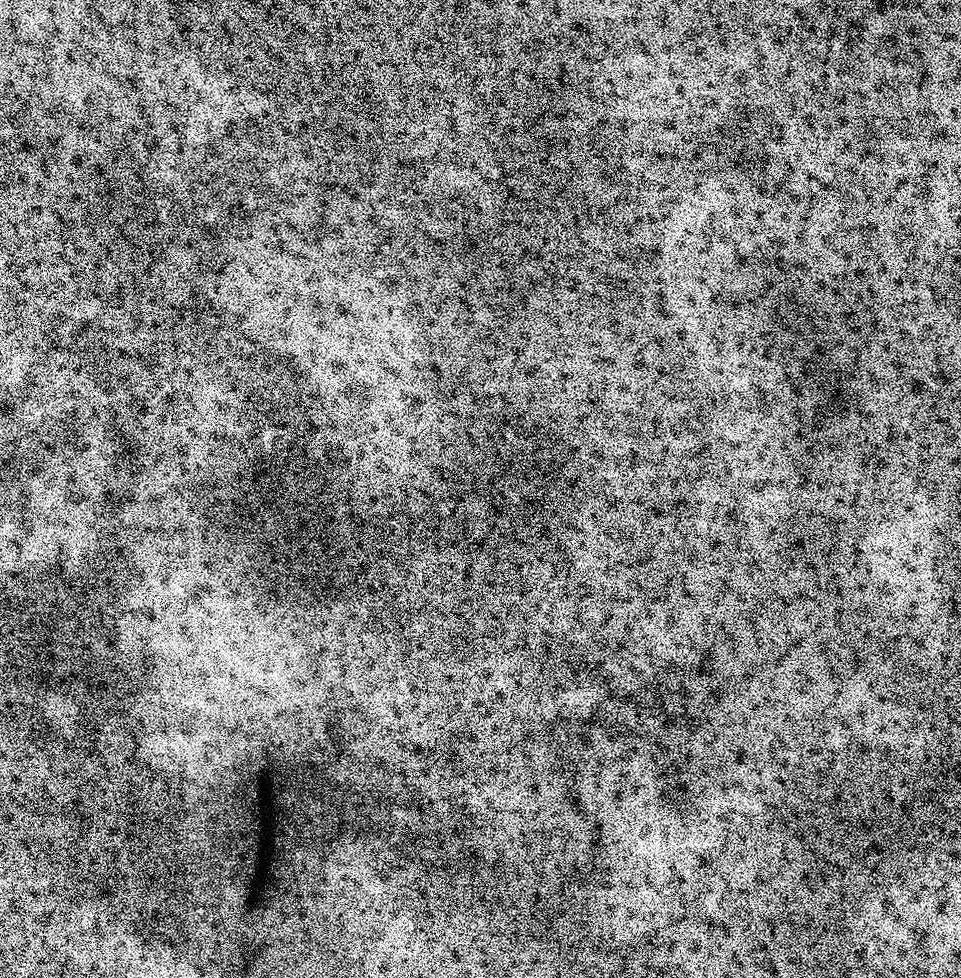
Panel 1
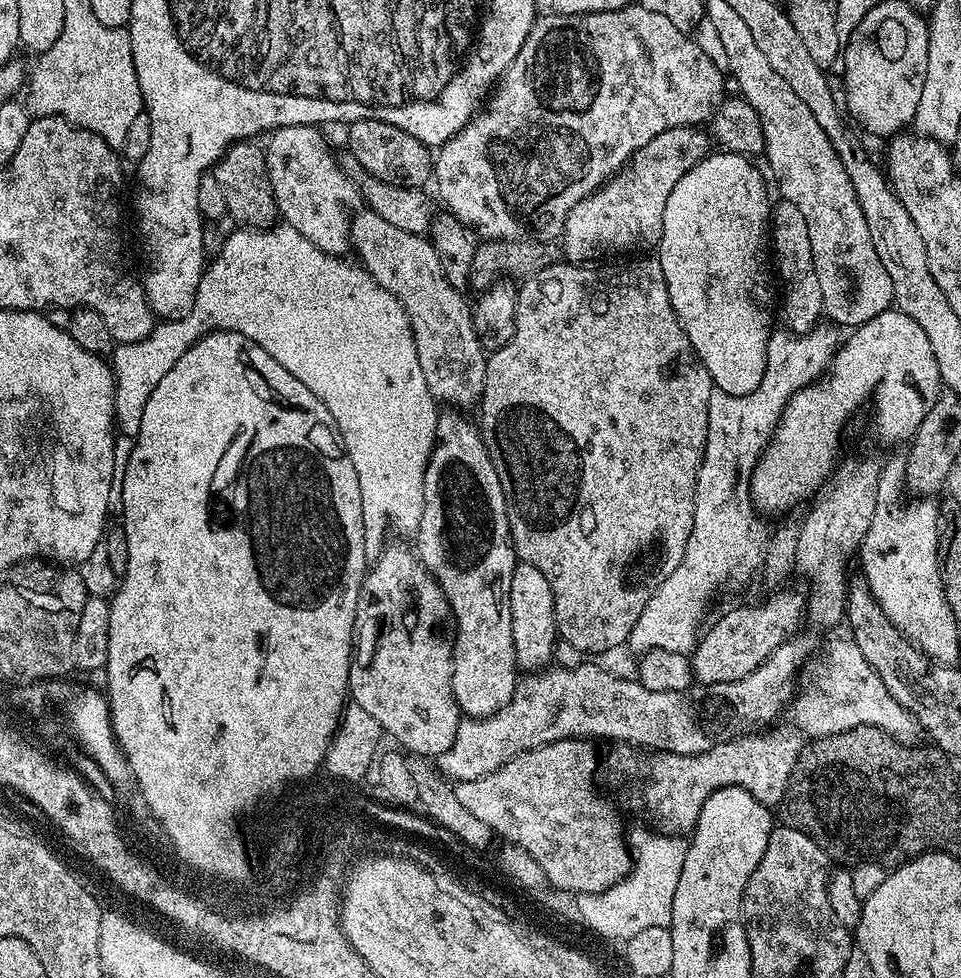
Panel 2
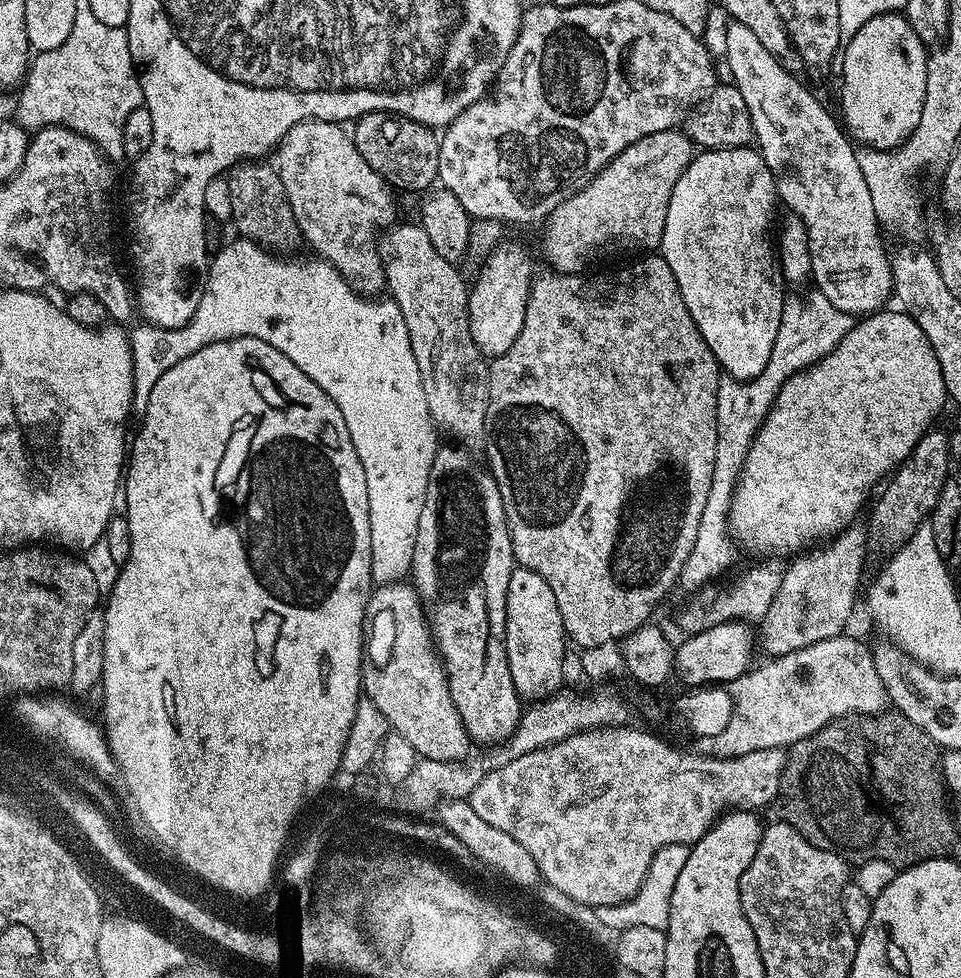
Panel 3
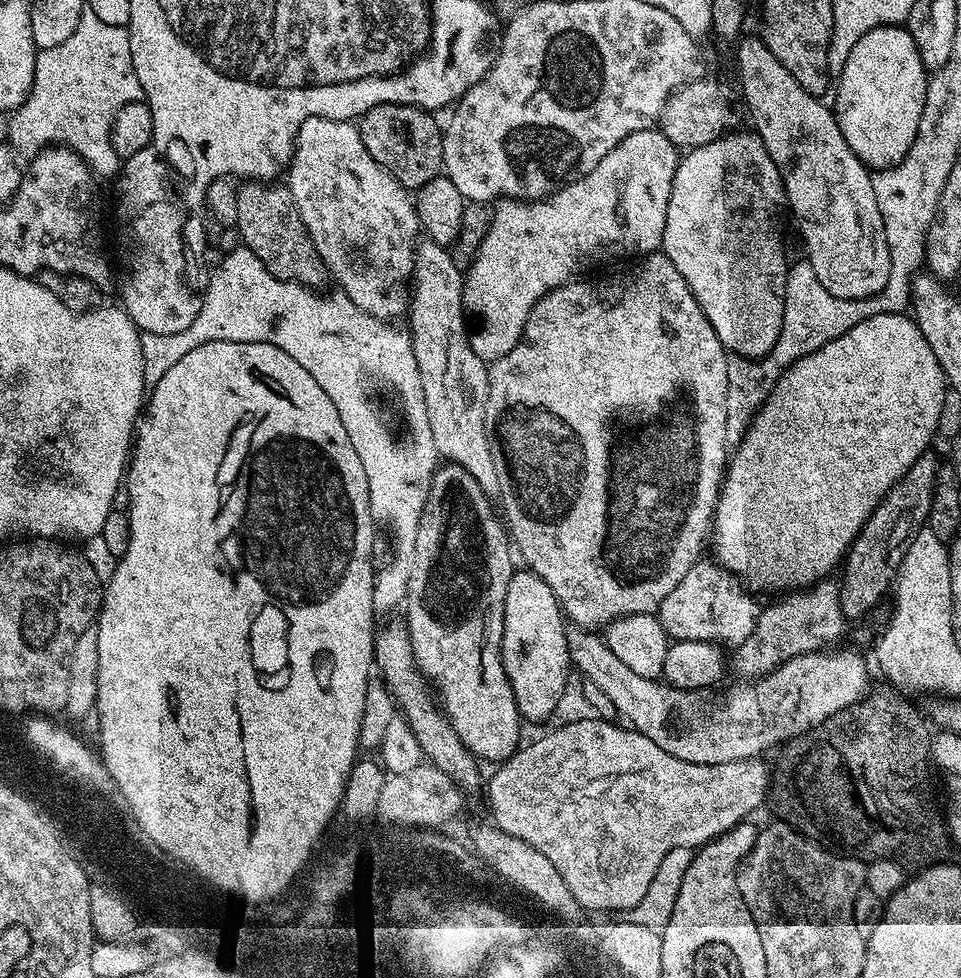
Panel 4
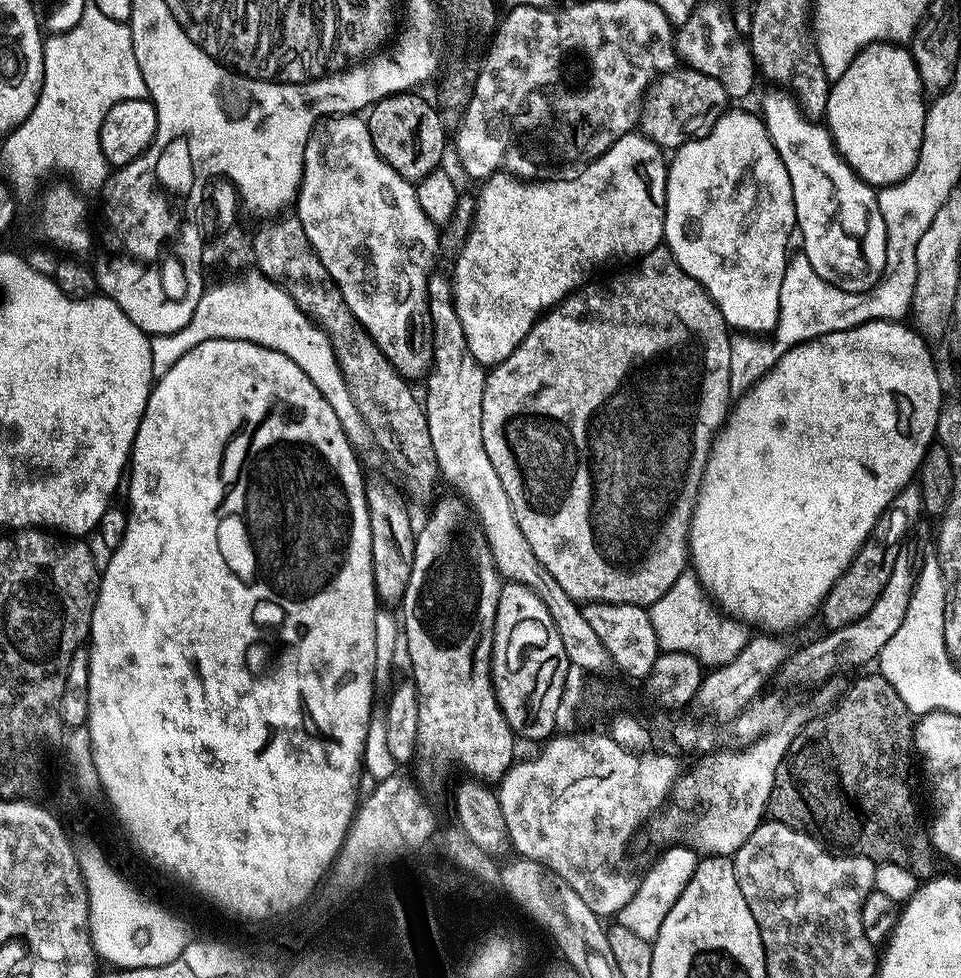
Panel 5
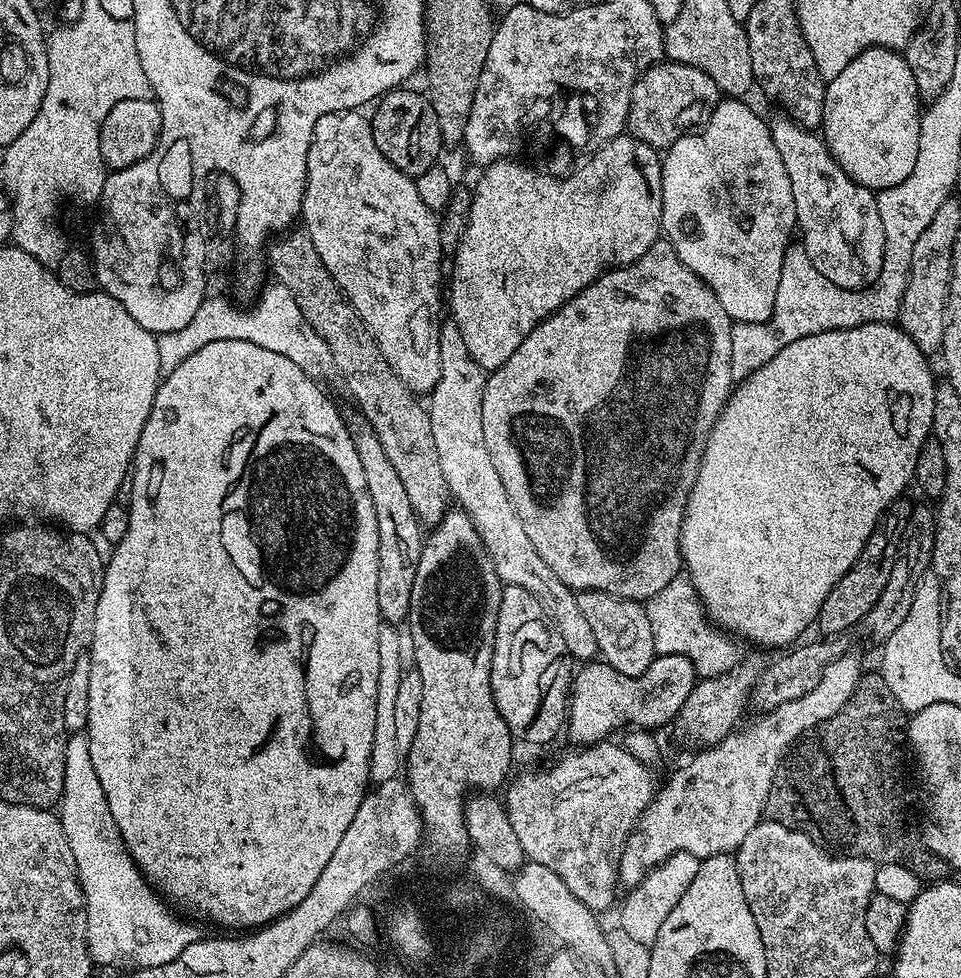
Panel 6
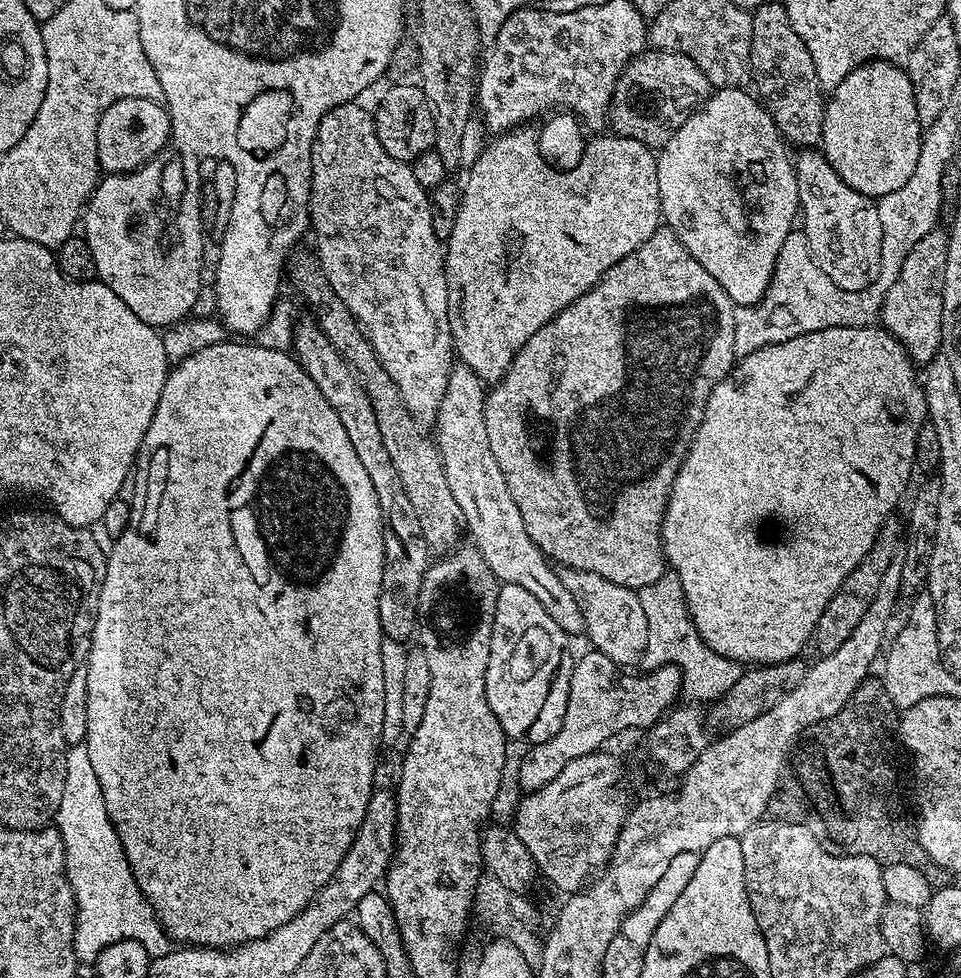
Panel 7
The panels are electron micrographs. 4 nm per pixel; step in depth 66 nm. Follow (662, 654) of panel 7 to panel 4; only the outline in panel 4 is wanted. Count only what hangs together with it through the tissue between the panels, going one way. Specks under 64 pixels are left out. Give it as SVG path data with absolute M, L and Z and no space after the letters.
M701 558L660 604L658 619L666 634L673 640L697 640L718 644L728 650L739 648L754 631L761 605L747 587L732 573L711 559Z

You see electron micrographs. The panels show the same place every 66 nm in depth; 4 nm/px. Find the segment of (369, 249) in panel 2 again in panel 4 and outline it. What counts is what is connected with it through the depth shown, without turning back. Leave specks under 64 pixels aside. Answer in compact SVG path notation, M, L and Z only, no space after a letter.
M427 238L419 241L406 313L412 337L410 356L418 362L422 374L426 418L430 418L434 446L447 463L462 466L492 498L498 493L498 473L486 438L489 365L474 354L469 325L464 325L464 277L461 268L454 266L452 253L445 245Z

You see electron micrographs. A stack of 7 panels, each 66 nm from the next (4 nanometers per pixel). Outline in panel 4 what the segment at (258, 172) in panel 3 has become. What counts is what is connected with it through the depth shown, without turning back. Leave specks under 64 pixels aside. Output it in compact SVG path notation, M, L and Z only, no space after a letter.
M244 182L237 187L236 193L238 218L235 231L244 239L241 240L243 247L258 254L262 266L278 279L303 284L313 290L323 289L323 284L330 280L328 267L322 262L288 187L280 182Z

